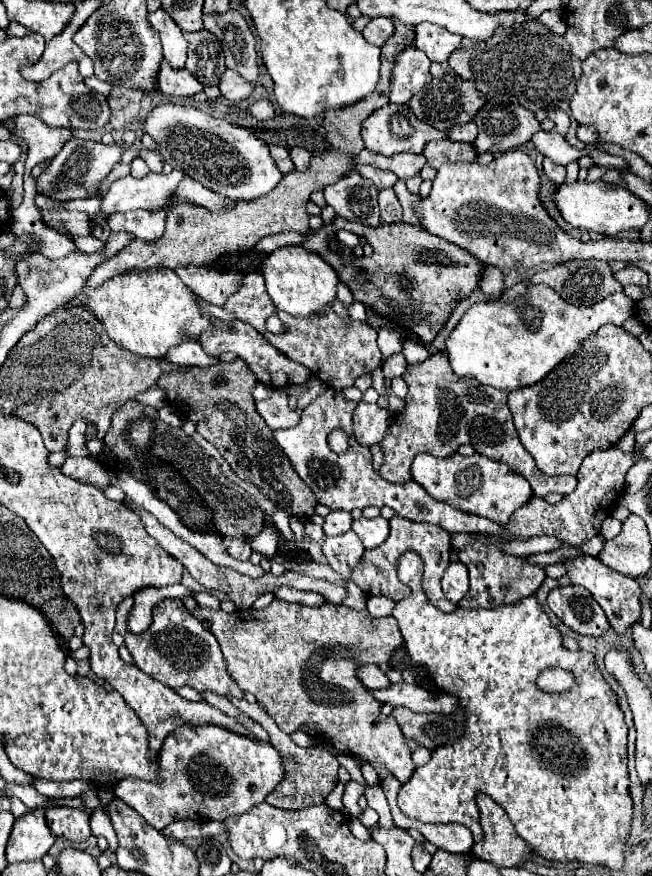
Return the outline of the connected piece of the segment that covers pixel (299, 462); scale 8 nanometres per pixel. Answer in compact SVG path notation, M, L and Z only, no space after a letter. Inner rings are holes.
M328 387L302 411L300 425L296 425L292 429L274 431L276 443L282 447L282 451L290 459L296 473L308 483L308 487L312 487L312 491L316 493L316 497L322 505L328 505L330 509L344 509L344 511L352 511L356 507L364 509L368 505L374 505L374 507L388 505L396 511L396 515L402 515L404 519L432 523L432 525L442 527L448 533L496 535L496 531L500 531L500 525L494 521L456 511L454 507L432 499L424 491L424 487L416 485L414 481L404 483L404 485L394 485L394 483L380 479L380 475L372 469L370 449L356 443L356 439L352 439L352 411L354 409L356 409L354 401L348 401L342 395L342 391ZM334 429L342 429L350 437L350 447L342 455L336 455L330 449L326 449L326 435Z

